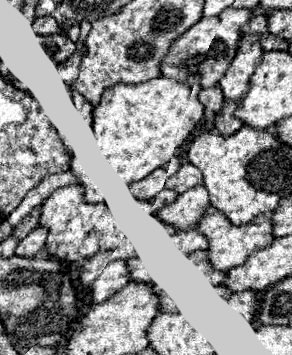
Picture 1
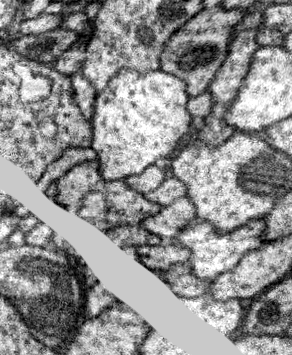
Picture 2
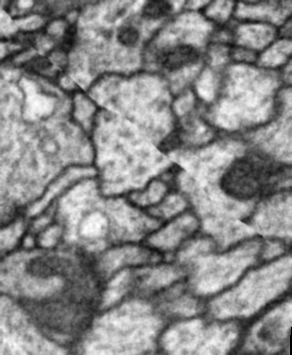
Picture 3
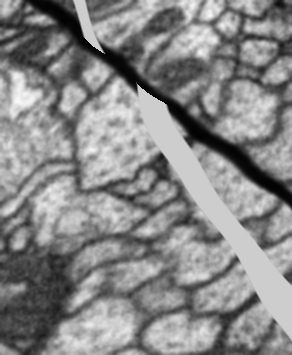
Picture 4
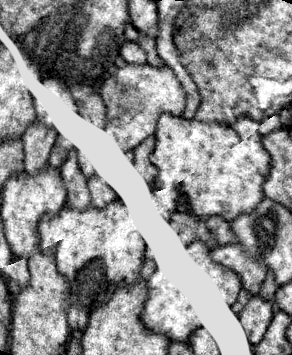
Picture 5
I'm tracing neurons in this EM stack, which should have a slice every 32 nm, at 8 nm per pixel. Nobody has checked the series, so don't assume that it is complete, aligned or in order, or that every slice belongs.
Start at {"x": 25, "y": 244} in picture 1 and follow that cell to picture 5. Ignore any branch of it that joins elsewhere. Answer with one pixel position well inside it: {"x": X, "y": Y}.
{"x": 131, "y": 53}

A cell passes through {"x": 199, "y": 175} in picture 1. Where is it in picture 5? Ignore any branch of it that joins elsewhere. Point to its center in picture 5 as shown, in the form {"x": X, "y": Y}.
{"x": 101, "y": 194}

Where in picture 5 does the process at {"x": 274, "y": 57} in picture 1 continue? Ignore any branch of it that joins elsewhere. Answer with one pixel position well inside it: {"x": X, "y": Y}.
{"x": 178, "y": 305}

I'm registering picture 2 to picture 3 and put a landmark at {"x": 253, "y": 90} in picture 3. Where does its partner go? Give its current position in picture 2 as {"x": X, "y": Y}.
{"x": 274, "y": 79}

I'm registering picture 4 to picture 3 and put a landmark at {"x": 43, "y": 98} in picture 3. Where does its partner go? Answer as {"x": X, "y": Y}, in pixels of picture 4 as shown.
{"x": 27, "y": 90}

